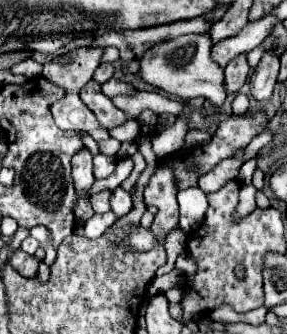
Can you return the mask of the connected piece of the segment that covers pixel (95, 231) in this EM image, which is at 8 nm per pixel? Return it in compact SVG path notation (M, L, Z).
M101 213L101 215L93 215L87 223L79 225L79 229L83 231L85 237L95 239L95 237L101 237L103 231L105 231L109 225L113 225L115 221L117 221L117 217L115 217L113 213Z

